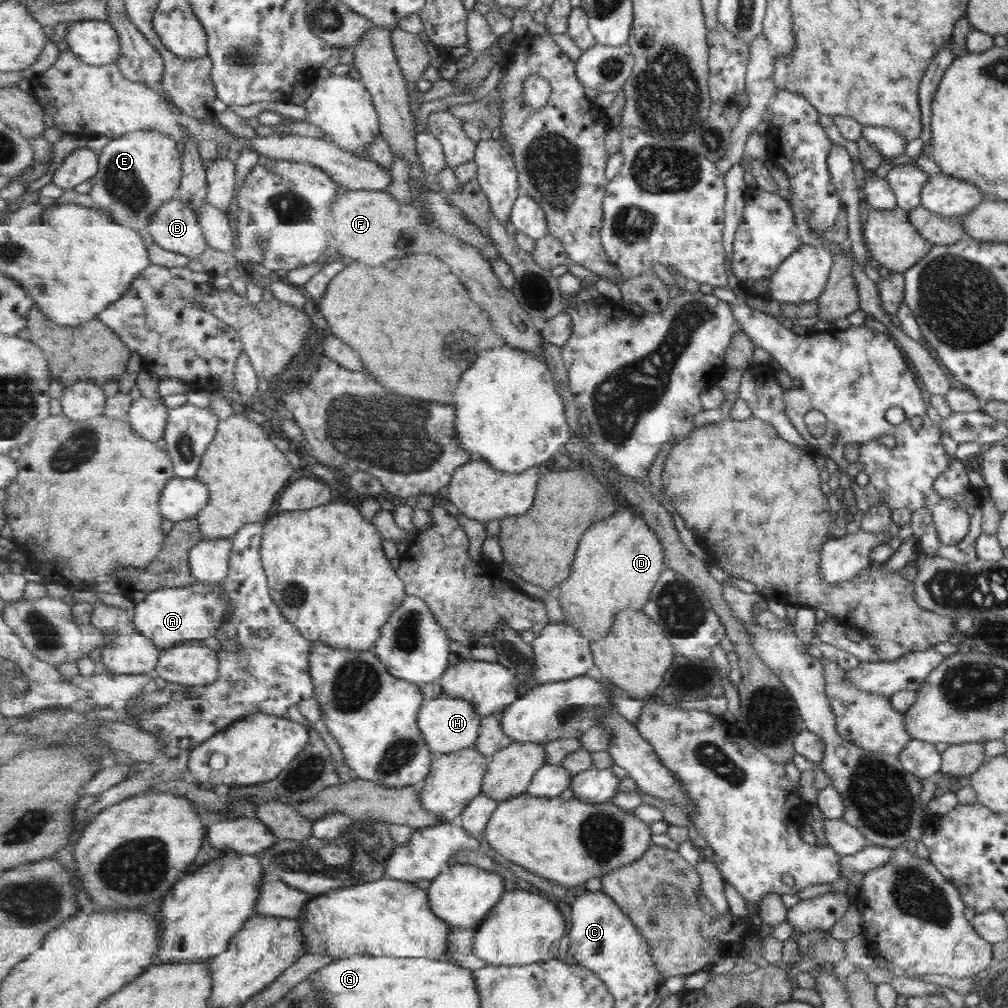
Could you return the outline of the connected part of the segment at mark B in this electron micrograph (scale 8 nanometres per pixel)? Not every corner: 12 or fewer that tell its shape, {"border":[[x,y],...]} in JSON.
{"border":[[179,197],[147,230],[194,260],[210,247],[198,215]]}

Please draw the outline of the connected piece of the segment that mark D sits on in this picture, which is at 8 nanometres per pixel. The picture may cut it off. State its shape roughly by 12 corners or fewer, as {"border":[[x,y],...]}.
{"border":[[617,511],[583,536],[561,586],[564,622],[590,641],[642,610],[666,549]]}

